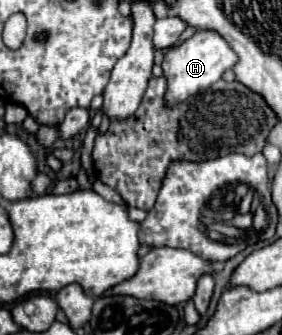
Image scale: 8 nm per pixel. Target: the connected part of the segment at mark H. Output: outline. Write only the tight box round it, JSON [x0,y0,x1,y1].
[162,29,238,105]

